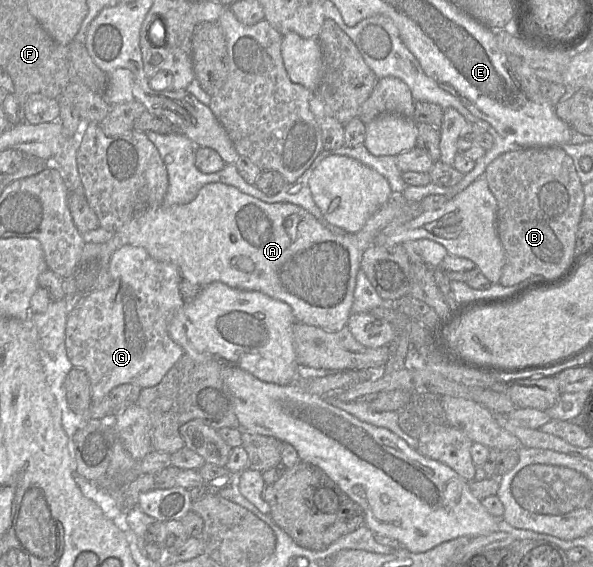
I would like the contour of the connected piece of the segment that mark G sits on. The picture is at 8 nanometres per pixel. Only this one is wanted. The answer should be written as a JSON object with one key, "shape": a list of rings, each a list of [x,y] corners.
{"shape":[[[125,245],[116,250],[109,261],[111,284],[104,290],[82,296],[67,318],[65,346],[73,367],[83,369],[90,381],[91,400],[100,402],[113,388],[121,384],[153,387],[160,383],[171,367],[185,354],[183,348],[169,336],[169,324],[184,305],[179,285],[179,269],[171,263],[153,259],[142,248]]]}

